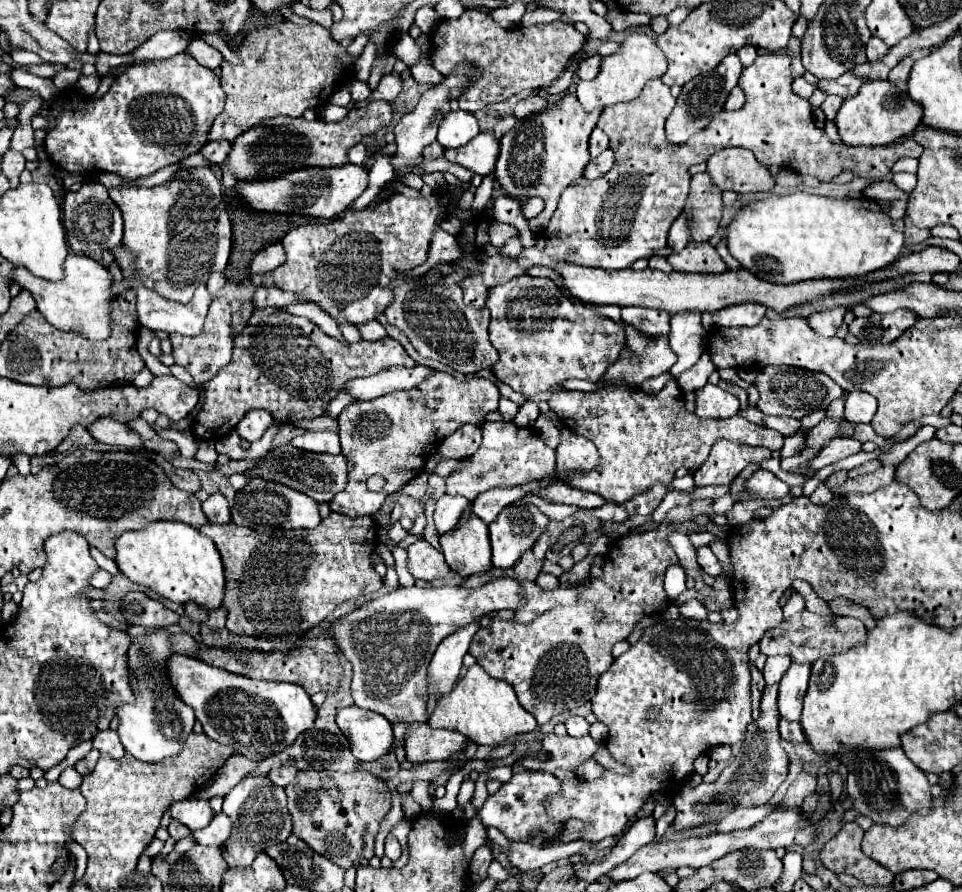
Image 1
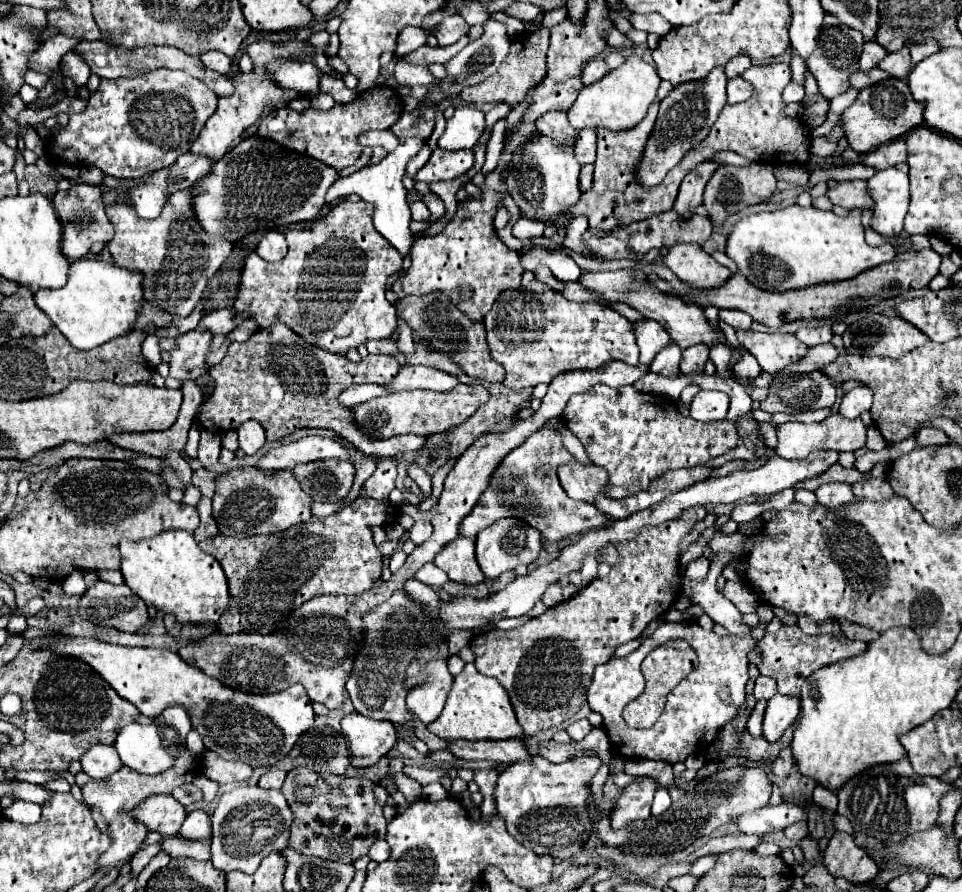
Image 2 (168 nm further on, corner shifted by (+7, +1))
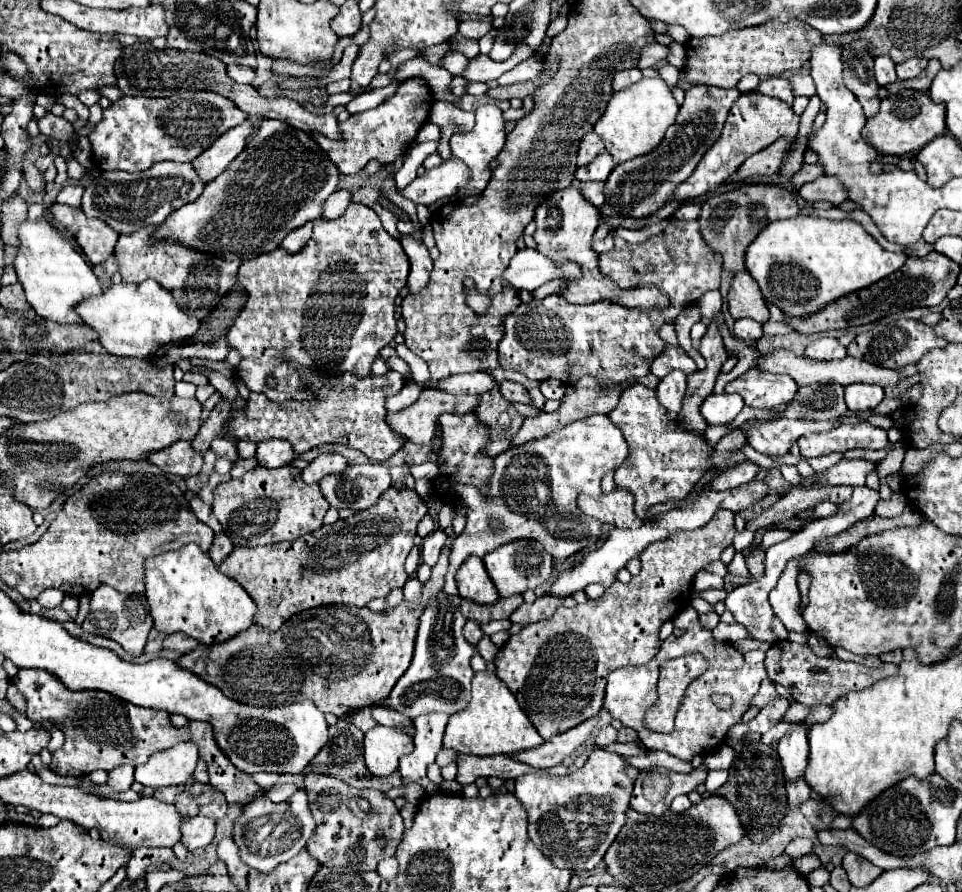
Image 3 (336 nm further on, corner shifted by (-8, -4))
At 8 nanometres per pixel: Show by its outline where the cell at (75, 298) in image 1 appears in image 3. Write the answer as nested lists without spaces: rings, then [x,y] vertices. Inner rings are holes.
[[[155,279],[143,283],[117,283],[107,287],[101,295],[93,295],[77,303],[75,311],[81,321],[99,333],[99,343],[111,355],[125,357],[151,357],[159,345],[185,341],[199,329],[199,319],[179,311],[171,293],[165,291]]]

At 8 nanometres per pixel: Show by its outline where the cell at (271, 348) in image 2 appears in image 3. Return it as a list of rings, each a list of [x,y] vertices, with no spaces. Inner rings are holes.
[[[303,369],[305,389],[311,391],[313,401],[283,401],[273,403],[263,393],[251,393],[245,407],[239,407],[227,421],[227,435],[233,439],[263,441],[271,437],[287,439],[297,453],[305,453],[321,443],[343,443],[363,451],[369,459],[387,461],[395,455],[405,439],[385,423],[385,397],[395,395],[405,385],[401,373],[389,369],[385,375],[357,377],[355,373],[327,375]]]

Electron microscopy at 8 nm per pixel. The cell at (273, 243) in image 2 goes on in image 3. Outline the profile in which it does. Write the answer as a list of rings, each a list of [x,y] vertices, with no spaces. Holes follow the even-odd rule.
[[[305,223],[303,227],[291,231],[291,233],[279,243],[279,249],[287,251],[287,253],[293,253],[293,255],[299,253],[301,247],[305,247],[307,241],[309,241],[309,237],[311,237],[311,229],[313,229],[313,223]]]

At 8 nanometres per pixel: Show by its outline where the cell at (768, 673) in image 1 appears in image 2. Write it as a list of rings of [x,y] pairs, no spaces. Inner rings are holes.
[[[758,676],[752,694],[756,700],[770,700],[776,694],[776,682],[772,682],[772,678]]]

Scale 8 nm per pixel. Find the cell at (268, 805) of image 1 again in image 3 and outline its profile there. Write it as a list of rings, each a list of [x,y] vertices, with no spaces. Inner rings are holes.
[[[299,789],[291,801],[273,803],[265,795],[255,797],[251,803],[241,807],[241,813],[233,821],[233,839],[241,851],[241,859],[249,869],[255,871],[273,871],[279,863],[295,857],[315,831],[315,821],[309,813],[307,795]],[[259,855],[259,857],[257,857]]]

